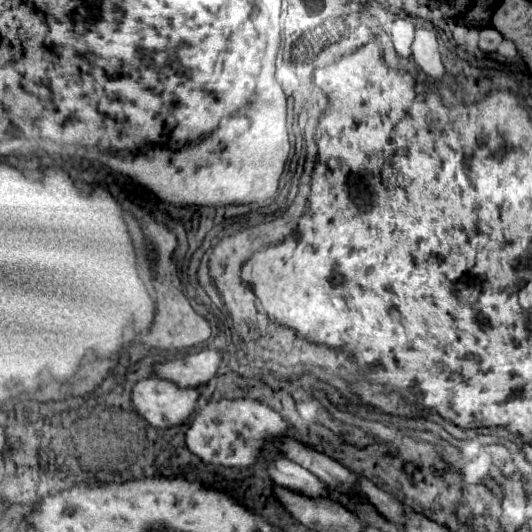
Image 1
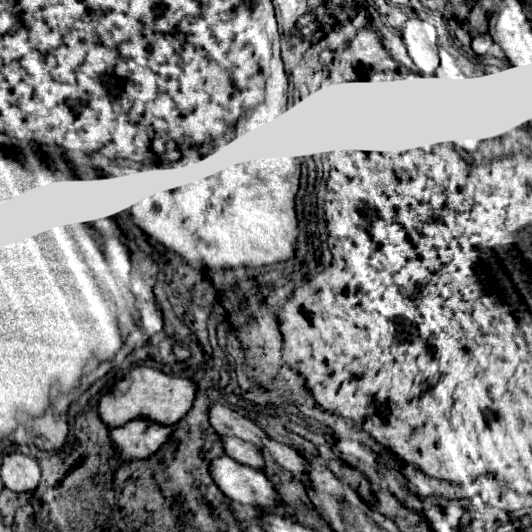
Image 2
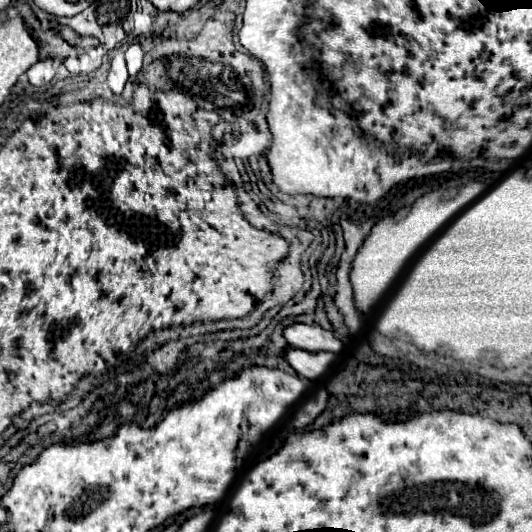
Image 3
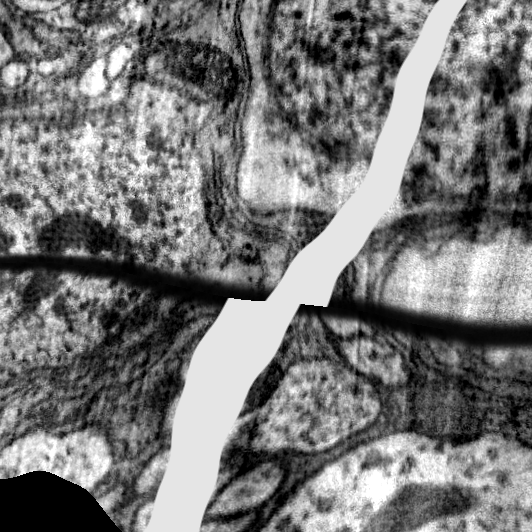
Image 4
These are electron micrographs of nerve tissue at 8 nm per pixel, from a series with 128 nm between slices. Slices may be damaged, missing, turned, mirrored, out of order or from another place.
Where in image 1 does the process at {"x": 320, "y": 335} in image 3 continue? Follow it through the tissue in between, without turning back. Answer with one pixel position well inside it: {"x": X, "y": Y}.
{"x": 198, "y": 367}

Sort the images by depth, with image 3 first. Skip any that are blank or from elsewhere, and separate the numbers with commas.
3, 4, 1, 2

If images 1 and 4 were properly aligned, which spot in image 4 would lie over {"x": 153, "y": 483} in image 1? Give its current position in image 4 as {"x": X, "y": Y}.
{"x": 411, "y": 452}

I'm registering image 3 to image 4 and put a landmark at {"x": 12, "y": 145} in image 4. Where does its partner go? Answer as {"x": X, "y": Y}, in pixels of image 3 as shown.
{"x": 46, "y": 134}

